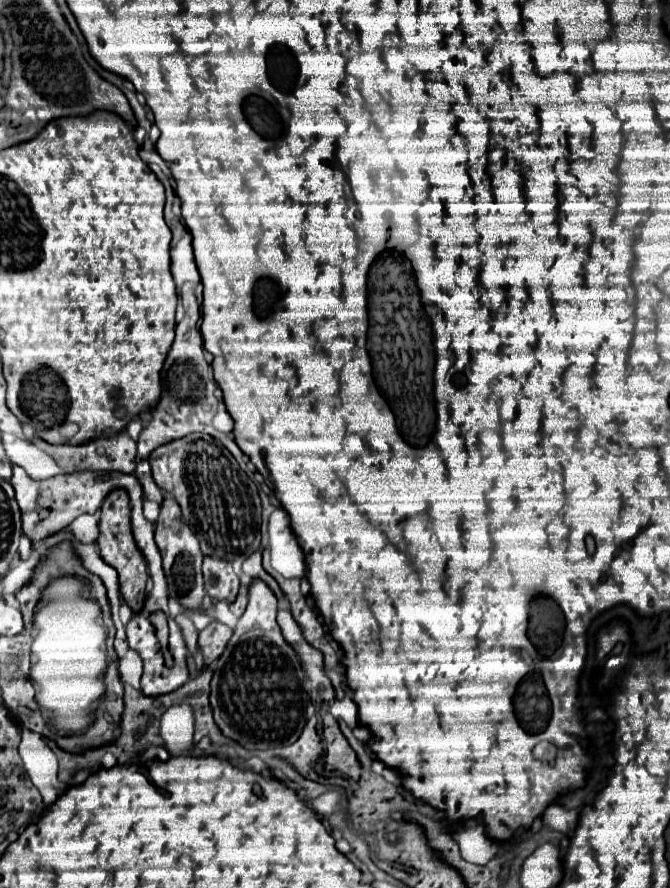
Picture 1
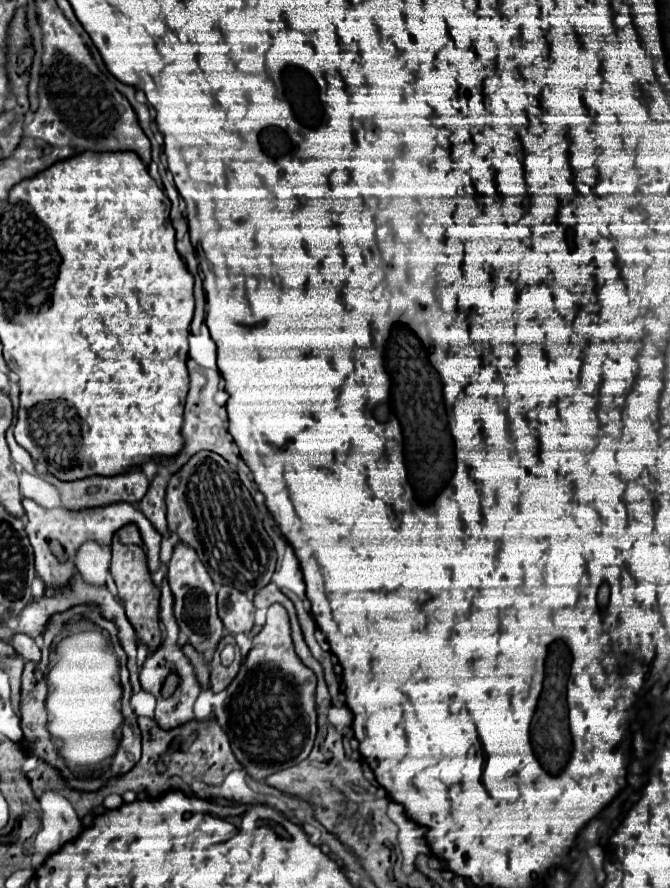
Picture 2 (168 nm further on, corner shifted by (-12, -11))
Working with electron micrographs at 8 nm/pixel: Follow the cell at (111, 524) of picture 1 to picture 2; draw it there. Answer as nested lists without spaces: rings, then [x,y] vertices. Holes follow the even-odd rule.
[[[126,524],[114,534],[110,574],[118,586],[118,596],[124,600],[126,616],[128,616],[130,624],[134,626],[138,640],[144,642],[150,650],[156,650],[162,642],[162,630],[160,630],[160,618],[158,618],[160,588],[156,584],[152,584],[152,576],[146,566],[144,542],[142,542],[142,536],[140,536],[140,530],[136,524]]]

